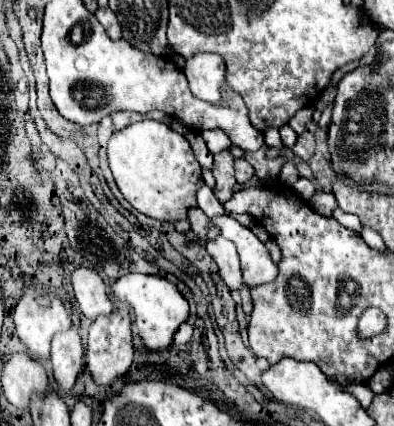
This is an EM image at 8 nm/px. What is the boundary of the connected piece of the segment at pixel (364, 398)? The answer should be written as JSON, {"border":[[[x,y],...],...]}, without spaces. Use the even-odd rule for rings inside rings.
{"border":[[[351,383],[351,385],[345,385],[345,389],[351,391],[351,393],[357,397],[357,401],[359,401],[365,409],[369,409],[371,399],[373,399],[375,393],[373,393],[367,385],[363,385],[363,383]]]}

